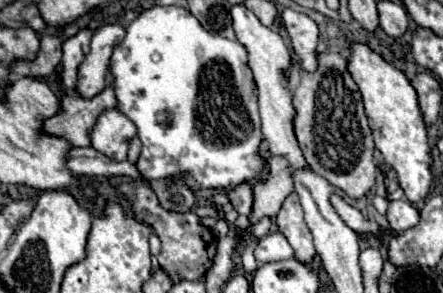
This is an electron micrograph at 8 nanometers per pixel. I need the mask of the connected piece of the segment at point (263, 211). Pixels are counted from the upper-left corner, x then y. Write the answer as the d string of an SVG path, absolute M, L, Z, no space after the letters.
M268 156L268 176L264 180L258 180L252 186L254 192L254 204L252 204L252 214L248 216L250 226L248 228L238 228L236 230L236 238L240 242L240 246L246 240L246 234L252 232L254 224L258 224L262 218L272 218L278 214L284 198L294 190L294 180L292 180L292 168L288 164L288 160L284 160L282 156Z

